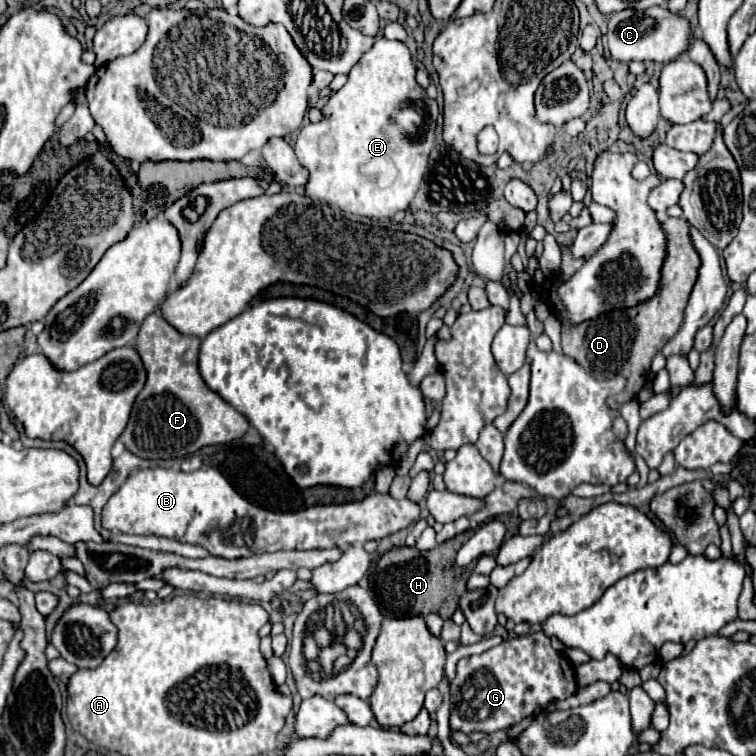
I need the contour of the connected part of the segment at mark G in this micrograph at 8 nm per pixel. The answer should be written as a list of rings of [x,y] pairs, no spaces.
[[[544,632],[514,636],[478,656],[468,656],[458,662],[456,678],[450,684],[450,700],[452,700],[450,726],[452,730],[462,730],[462,732],[472,732],[472,730],[496,732],[496,730],[502,730],[506,726],[520,722],[522,718],[530,716],[536,708],[548,702],[564,700],[572,696],[576,690],[578,690],[578,684],[576,684],[574,664],[568,662],[562,654],[558,654],[552,648],[550,638]]]

